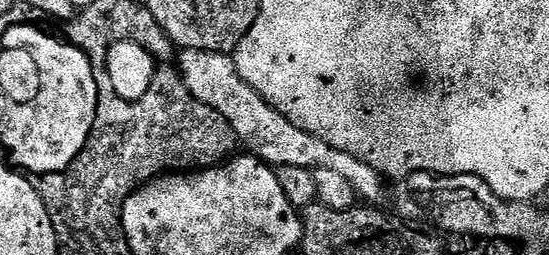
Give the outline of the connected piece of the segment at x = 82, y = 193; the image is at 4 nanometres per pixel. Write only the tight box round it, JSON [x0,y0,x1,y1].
[30,67,238,216]

